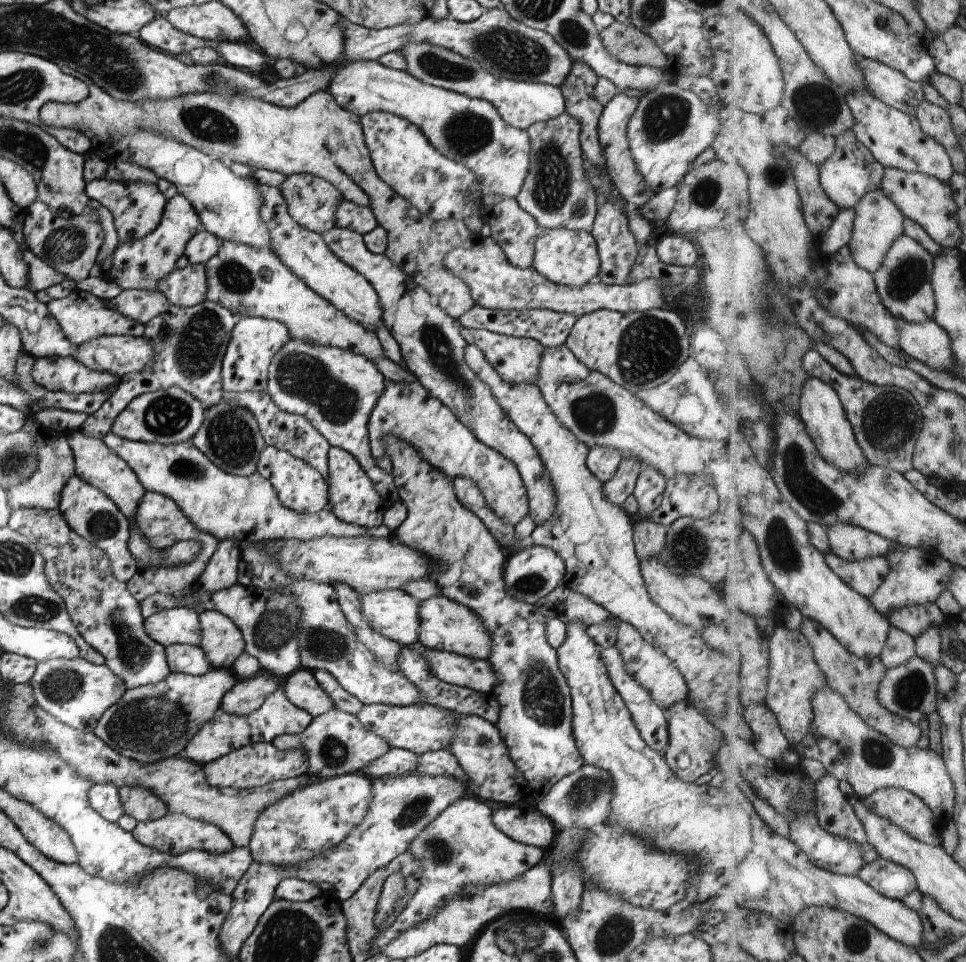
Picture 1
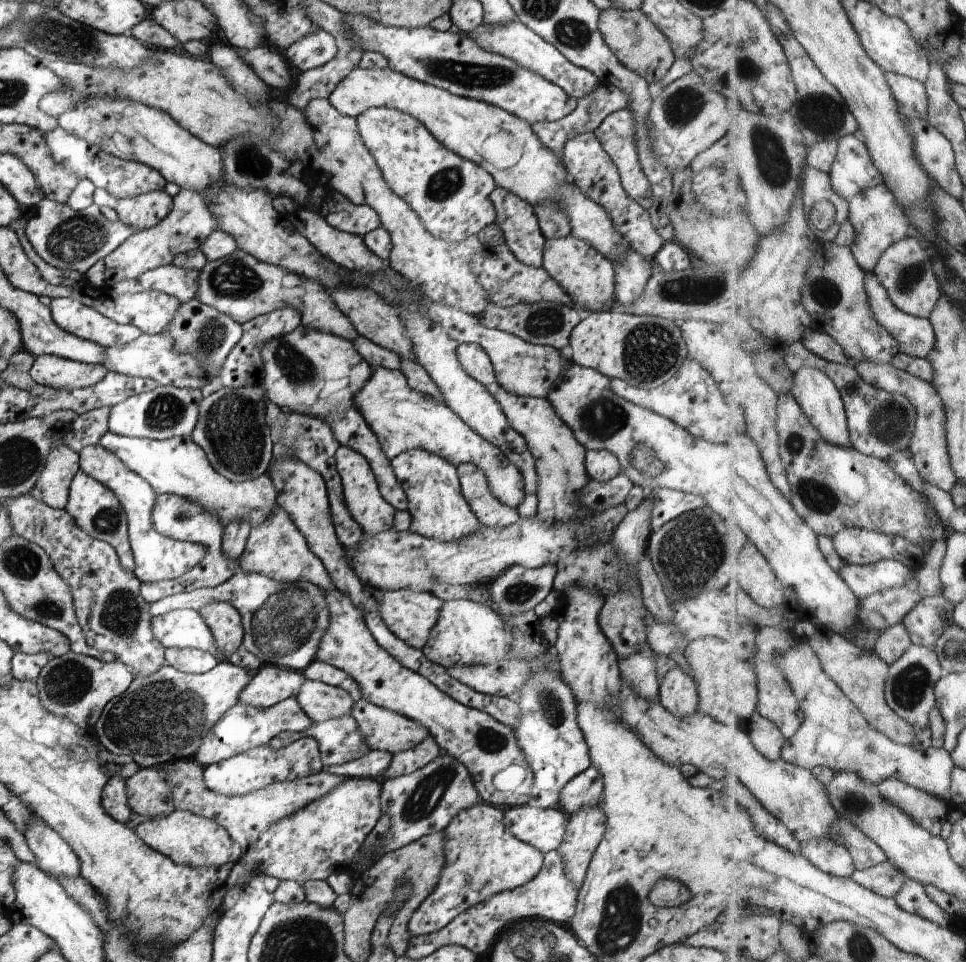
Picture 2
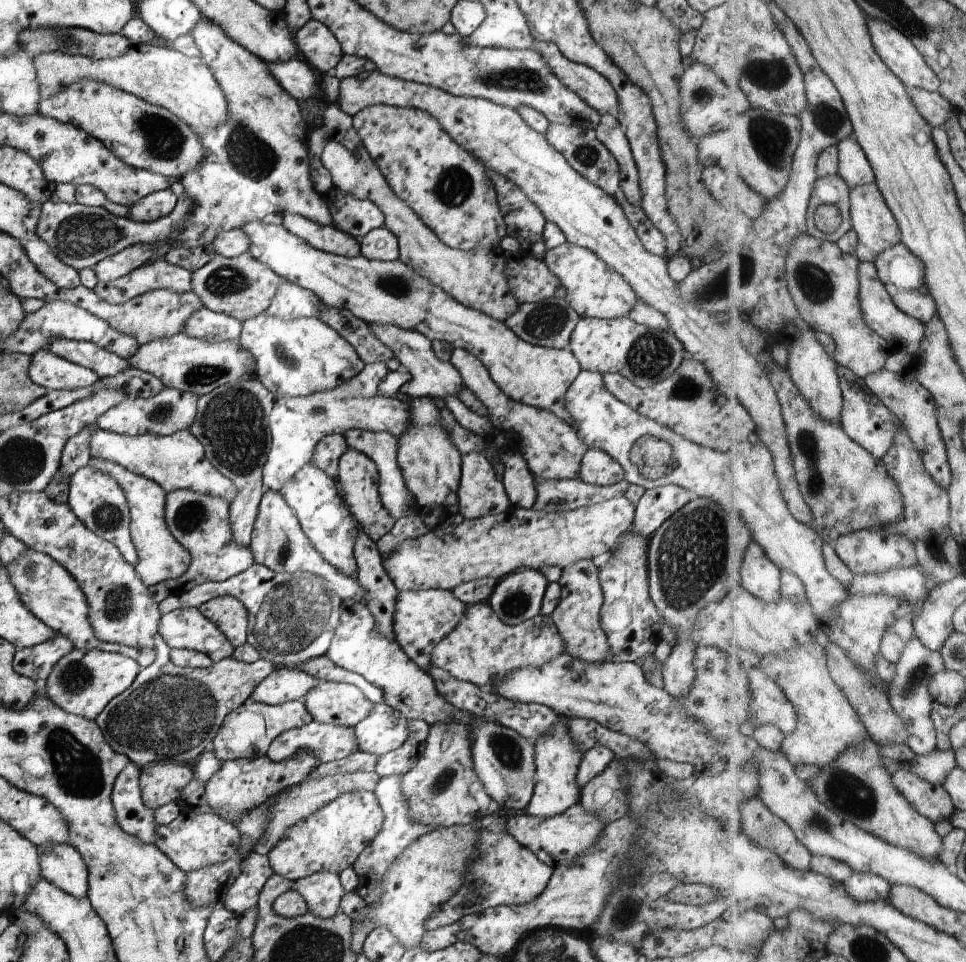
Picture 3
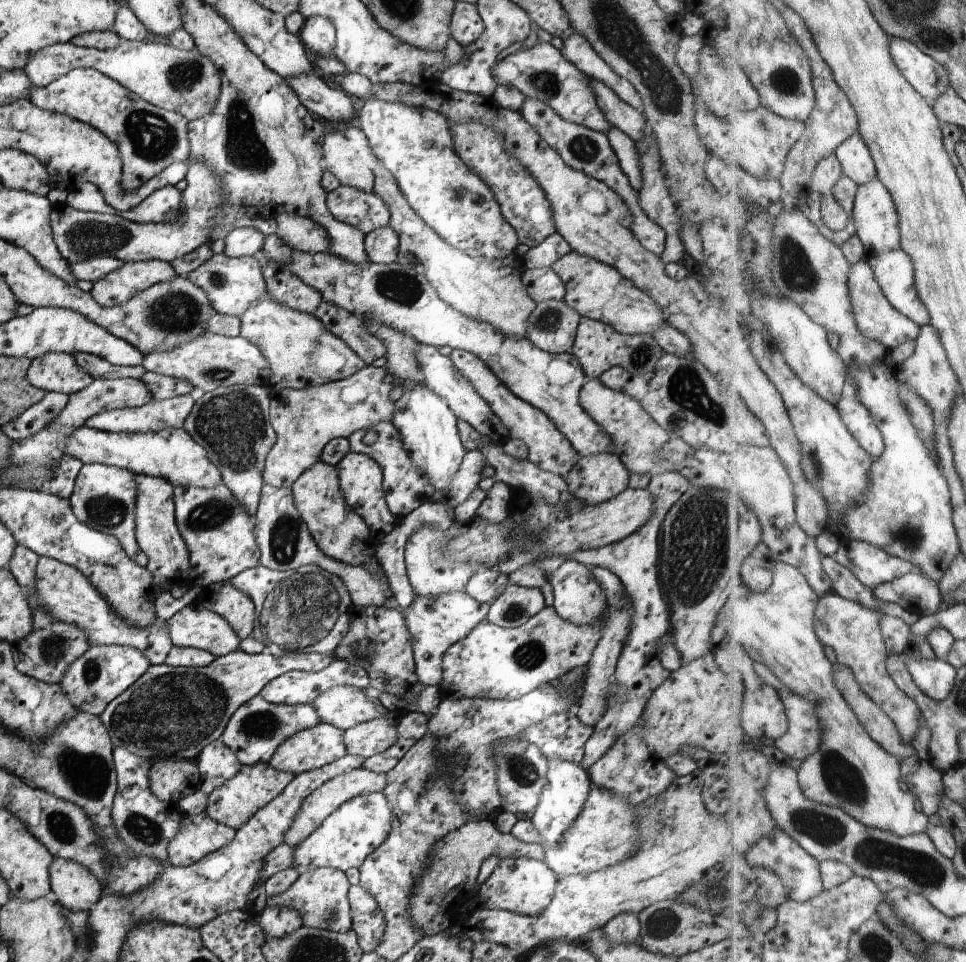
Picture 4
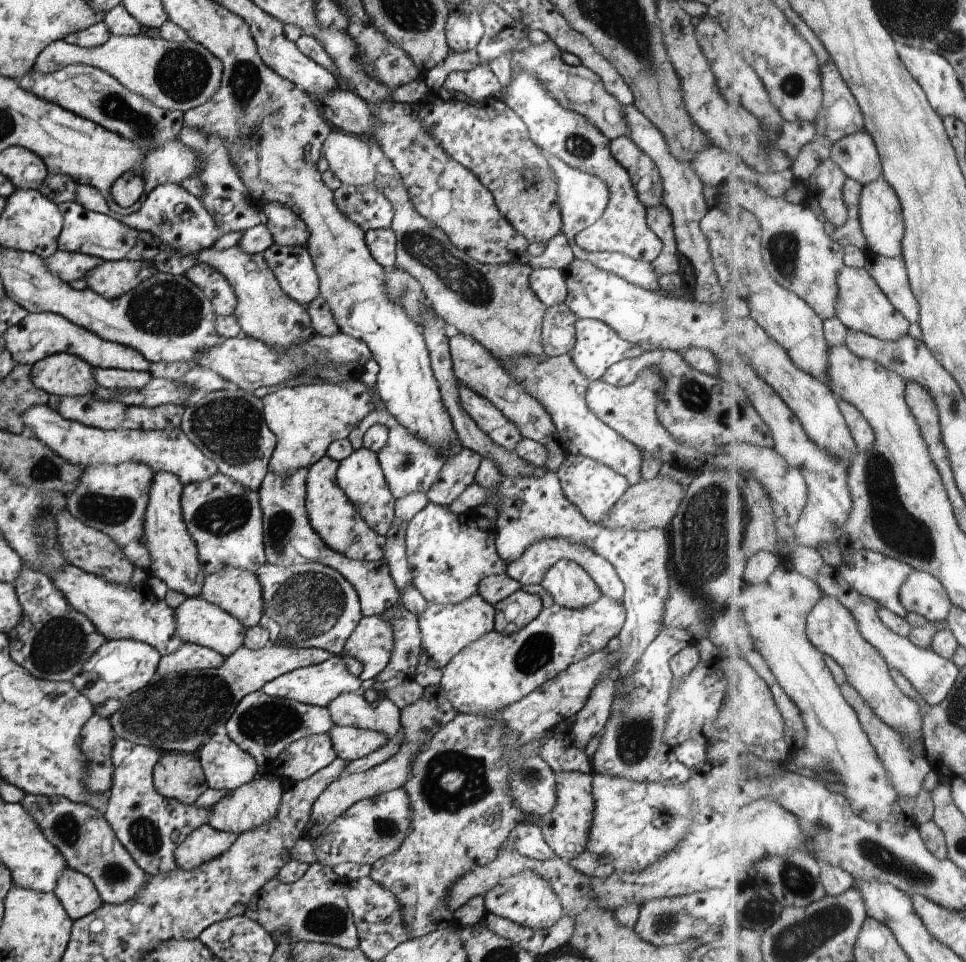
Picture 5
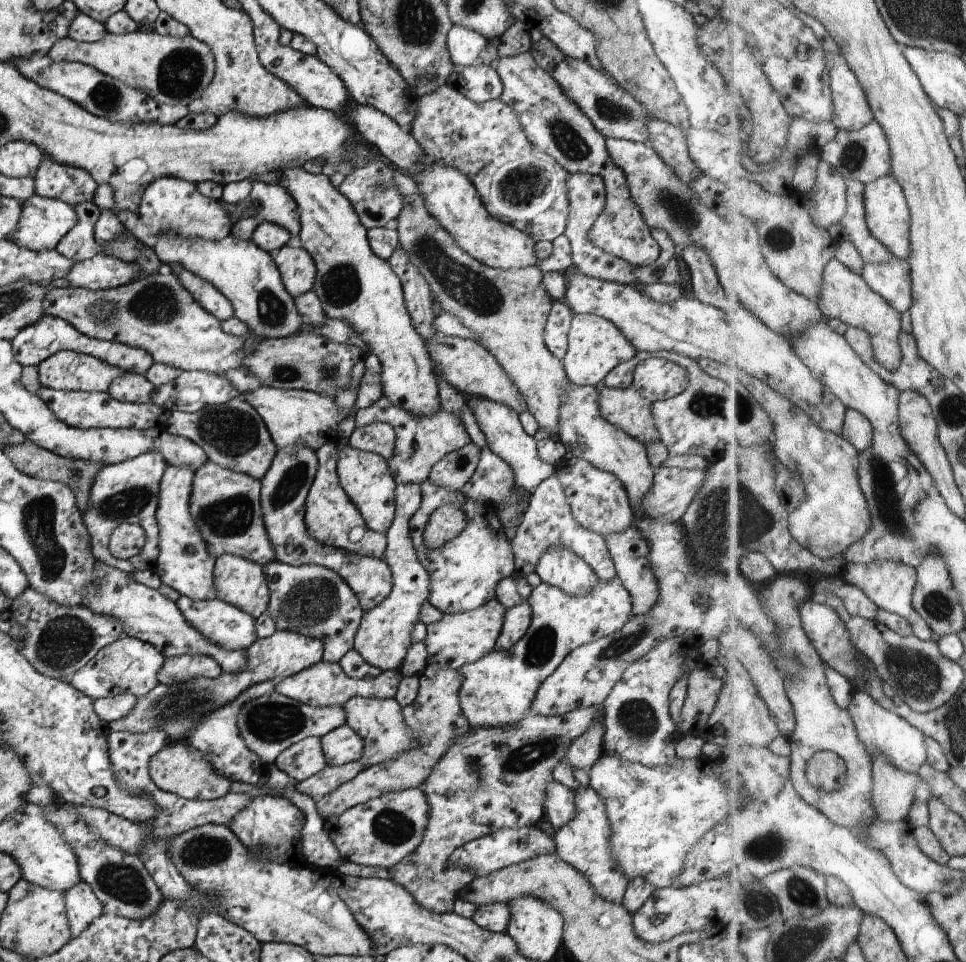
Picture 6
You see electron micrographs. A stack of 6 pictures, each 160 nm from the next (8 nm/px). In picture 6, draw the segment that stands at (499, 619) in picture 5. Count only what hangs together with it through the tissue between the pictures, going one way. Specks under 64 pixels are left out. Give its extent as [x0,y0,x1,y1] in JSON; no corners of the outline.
[496,601,532,650]

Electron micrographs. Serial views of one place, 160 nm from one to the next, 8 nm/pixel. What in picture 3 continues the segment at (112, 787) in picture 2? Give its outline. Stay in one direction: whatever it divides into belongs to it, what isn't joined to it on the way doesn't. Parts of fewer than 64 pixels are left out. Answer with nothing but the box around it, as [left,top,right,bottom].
[111,761,155,843]

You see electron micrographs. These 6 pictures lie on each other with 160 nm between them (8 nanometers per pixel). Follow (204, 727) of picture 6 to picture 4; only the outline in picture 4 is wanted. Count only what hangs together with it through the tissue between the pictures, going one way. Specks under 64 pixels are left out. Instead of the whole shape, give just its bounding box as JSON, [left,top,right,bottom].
[196,739,241,794]

